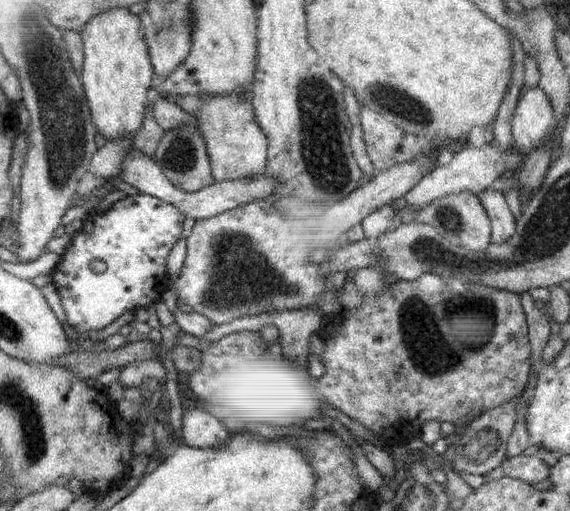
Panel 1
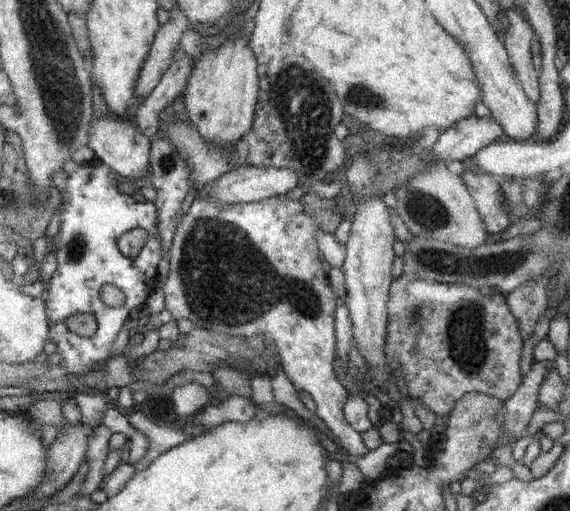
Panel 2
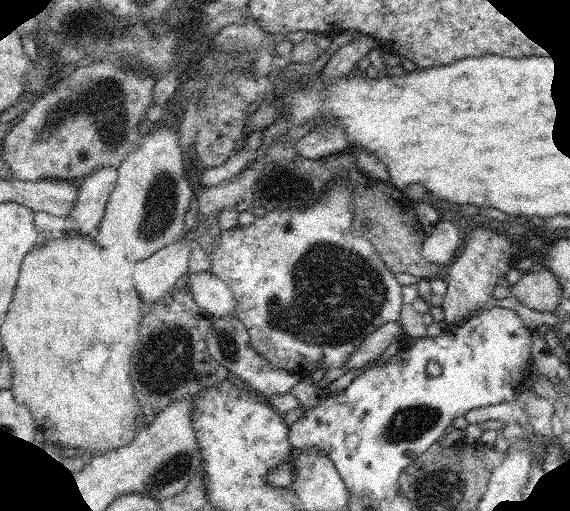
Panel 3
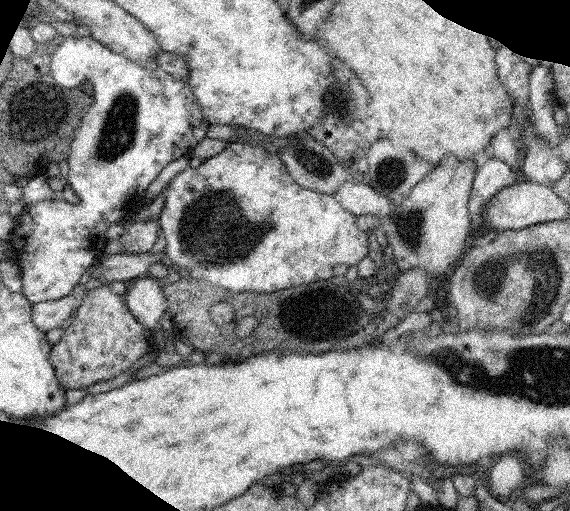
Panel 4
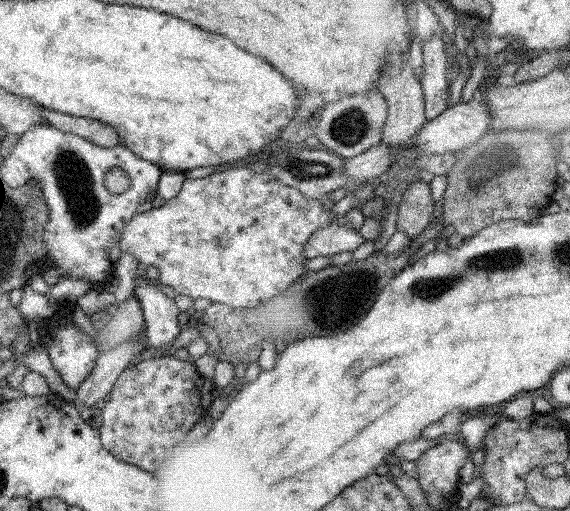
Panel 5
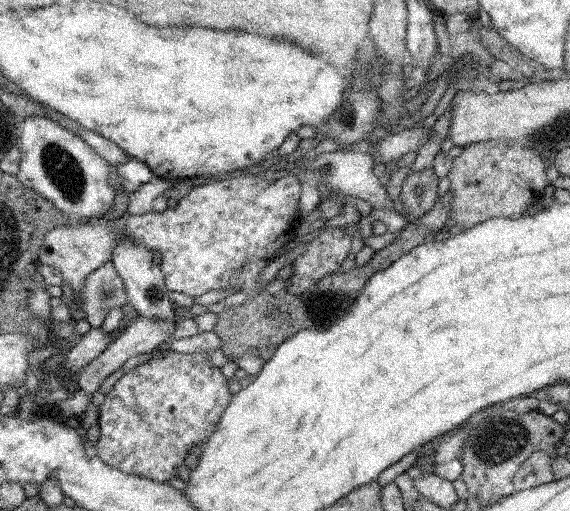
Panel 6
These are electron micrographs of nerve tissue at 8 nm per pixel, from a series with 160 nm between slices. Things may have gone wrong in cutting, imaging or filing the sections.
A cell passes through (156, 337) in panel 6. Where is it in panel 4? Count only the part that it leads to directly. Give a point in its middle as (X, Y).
(49, 317)

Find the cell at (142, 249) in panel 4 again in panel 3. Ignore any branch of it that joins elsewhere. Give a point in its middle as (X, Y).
(370, 349)

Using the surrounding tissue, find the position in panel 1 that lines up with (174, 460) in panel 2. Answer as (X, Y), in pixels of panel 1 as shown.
(175, 462)

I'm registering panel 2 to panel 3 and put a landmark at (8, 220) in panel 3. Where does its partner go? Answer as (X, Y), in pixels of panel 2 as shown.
(494, 75)

